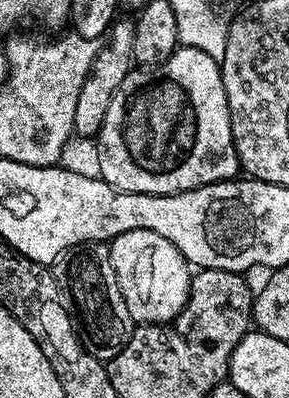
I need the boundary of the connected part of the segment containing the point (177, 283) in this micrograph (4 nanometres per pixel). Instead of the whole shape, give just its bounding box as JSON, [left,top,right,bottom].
[109,230,191,323]

